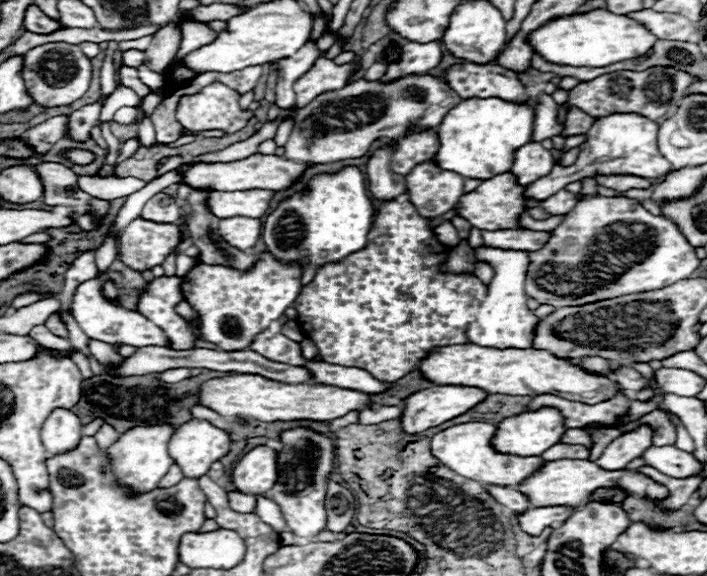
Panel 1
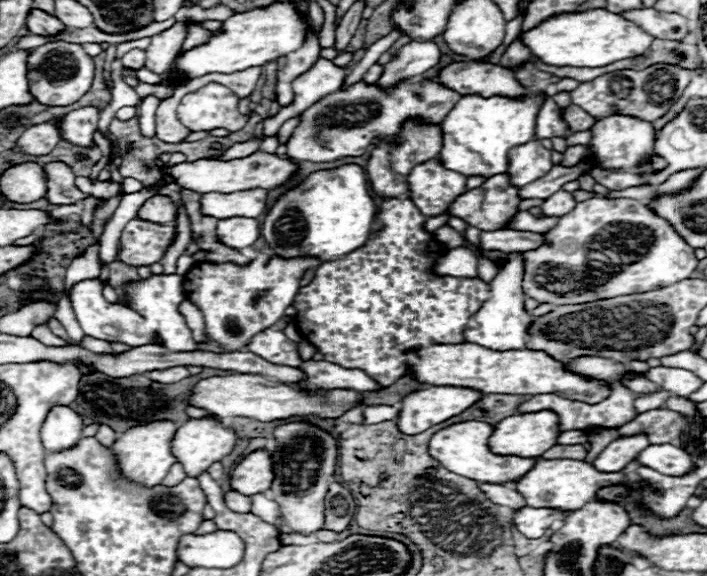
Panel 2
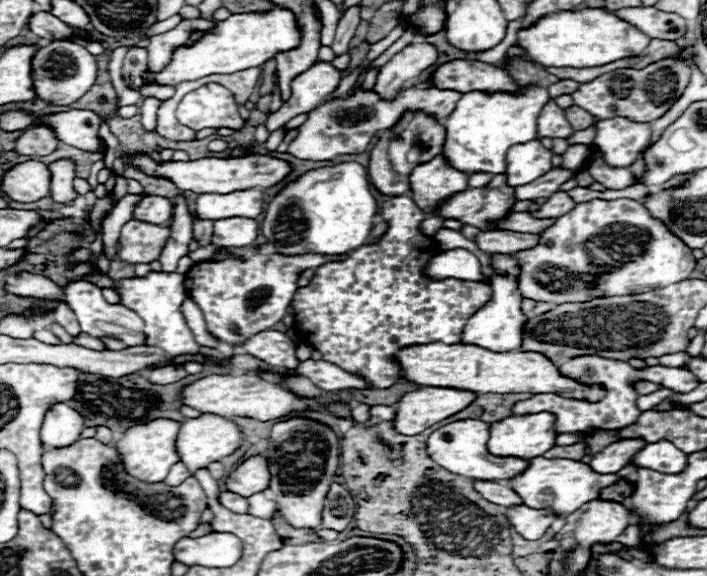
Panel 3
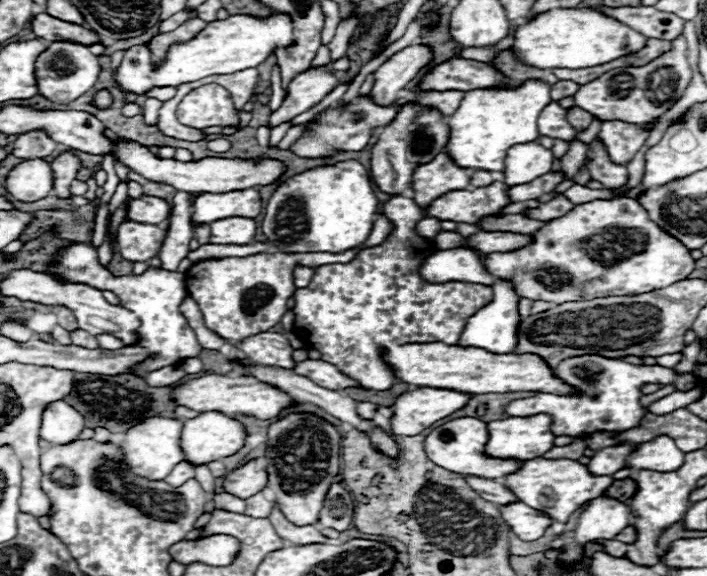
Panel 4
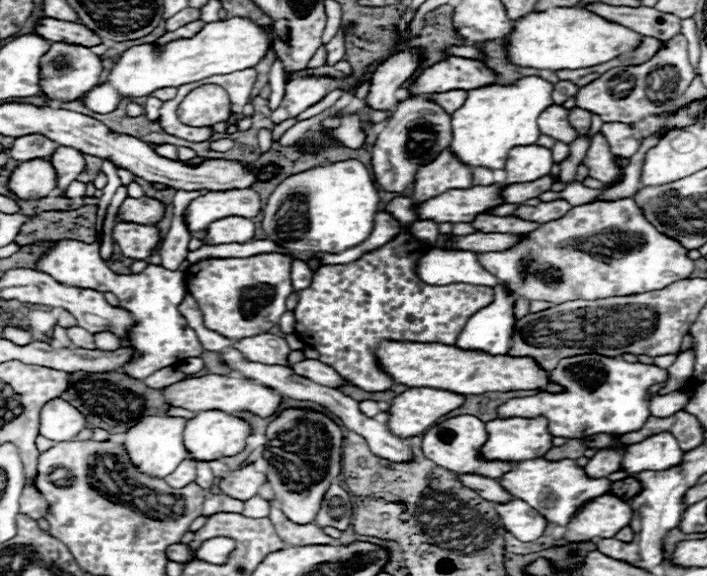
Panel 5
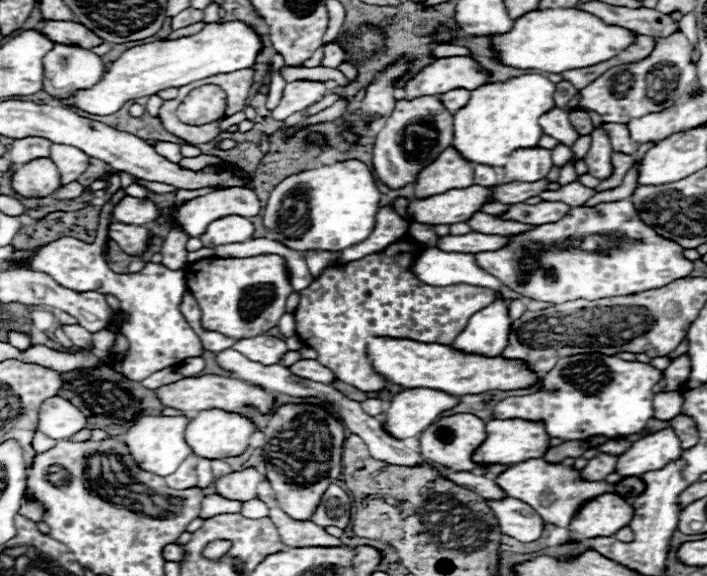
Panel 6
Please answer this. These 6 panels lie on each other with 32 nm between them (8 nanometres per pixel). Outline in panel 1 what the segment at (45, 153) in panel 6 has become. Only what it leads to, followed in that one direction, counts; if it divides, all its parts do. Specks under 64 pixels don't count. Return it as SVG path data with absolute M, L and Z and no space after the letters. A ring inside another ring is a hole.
M60 114L26 130L22 138L28 140L32 146L36 146L40 152L48 152L60 138L64 138L66 132L68 132L68 114Z

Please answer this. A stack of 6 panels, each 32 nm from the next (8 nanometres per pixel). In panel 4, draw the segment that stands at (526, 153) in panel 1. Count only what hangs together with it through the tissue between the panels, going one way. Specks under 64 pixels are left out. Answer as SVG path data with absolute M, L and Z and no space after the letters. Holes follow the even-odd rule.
M528 142L512 146L506 156L506 184L528 184L538 176L544 176L552 168L552 150L540 146L538 142Z

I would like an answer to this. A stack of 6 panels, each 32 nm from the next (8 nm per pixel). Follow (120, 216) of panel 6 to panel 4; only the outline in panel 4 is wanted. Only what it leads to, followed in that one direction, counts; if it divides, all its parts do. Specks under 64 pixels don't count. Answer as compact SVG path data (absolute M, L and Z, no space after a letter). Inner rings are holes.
M142 196L130 202L128 218L144 224L162 224L170 214L170 204L156 196Z

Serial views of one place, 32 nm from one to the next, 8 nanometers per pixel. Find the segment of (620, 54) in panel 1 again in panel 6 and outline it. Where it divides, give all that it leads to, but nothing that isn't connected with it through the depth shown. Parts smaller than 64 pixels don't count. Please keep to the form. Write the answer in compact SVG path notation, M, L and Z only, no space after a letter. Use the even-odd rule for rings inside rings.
M558 8L558 10L532 10L514 22L514 28L508 34L492 38L494 46L500 52L500 58L506 66L514 68L534 68L544 72L562 72L576 70L606 62L626 50L638 34L624 30L622 26L604 24L600 18L578 10L578 8Z

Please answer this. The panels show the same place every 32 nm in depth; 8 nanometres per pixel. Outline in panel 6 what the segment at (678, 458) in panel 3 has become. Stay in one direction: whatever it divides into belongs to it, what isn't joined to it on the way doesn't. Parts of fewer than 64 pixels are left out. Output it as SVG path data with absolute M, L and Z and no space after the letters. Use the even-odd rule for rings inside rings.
M666 428L652 436L646 436L632 444L628 452L624 452L618 460L616 472L624 478L640 476L648 470L660 470L670 462L676 462L682 456L682 448L674 430Z

